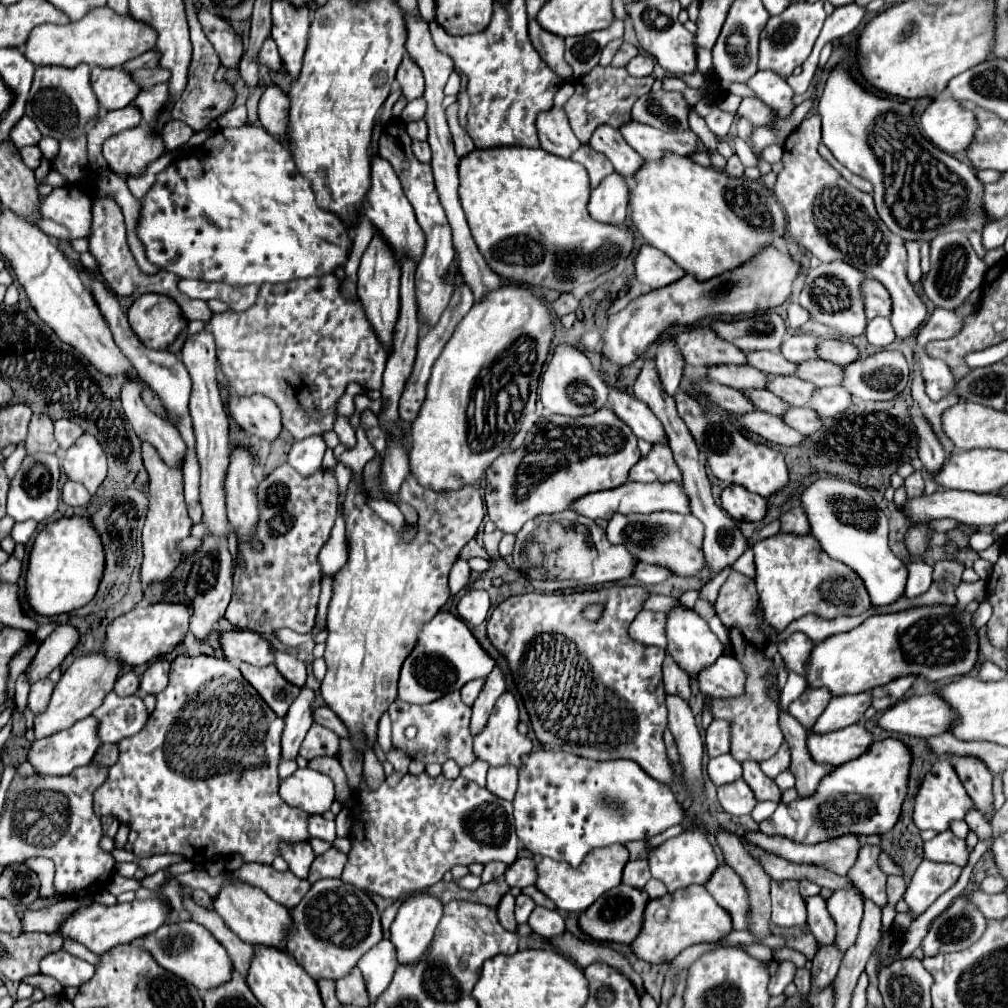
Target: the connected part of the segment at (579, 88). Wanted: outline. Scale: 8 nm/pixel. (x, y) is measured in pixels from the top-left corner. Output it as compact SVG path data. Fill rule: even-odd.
M595 67L585 77L579 77L575 81L573 97L563 107L567 111L569 123L571 123L571 127L575 131L575 137L581 143L587 143L591 133L599 125L607 123L611 127L619 127L625 121L629 121L633 103L639 99L639 95L645 95L645 93L651 91L653 81L655 79L651 75L649 77L633 77L625 69L615 69L615 67Z

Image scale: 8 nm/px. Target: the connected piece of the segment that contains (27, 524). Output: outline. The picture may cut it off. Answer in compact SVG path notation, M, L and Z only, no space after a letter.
M23 521L23 523L15 523L13 531L11 531L11 539L17 543L17 545L25 545L29 541L29 537L33 535L33 531L37 529L37 523L35 521Z

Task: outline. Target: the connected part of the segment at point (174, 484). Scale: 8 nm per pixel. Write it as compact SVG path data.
M143 445L143 463L149 473L149 511L143 525L143 563L141 563L141 583L165 583L173 571L179 567L183 551L179 549L179 541L189 537L191 519L187 515L187 507L183 501L183 475L179 469L167 467L167 463L159 457L159 453L151 445Z

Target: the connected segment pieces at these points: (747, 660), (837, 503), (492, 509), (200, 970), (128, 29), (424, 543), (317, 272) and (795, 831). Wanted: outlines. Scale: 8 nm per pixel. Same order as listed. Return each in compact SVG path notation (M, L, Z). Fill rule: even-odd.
M731 571L723 587L719 589L719 597L715 601L717 615L721 623L729 631L731 641L731 653L737 657L737 661L743 665L743 671L747 675L745 689L741 695L733 699L717 699L709 697L707 709L711 711L713 719L725 719L731 725L731 755L743 763L743 761L765 761L773 757L773 753L779 751L779 747L785 743L785 737L779 729L779 705L773 699L771 691L775 689L769 673L773 671L773 659L765 655L765 647L769 645L767 633L759 629L759 597L755 591L755 581L739 571Z
M827 475L805 487L799 499L809 519L811 535L821 543L831 559L841 561L857 571L865 583L865 589L869 591L873 605L893 603L903 595L907 569L905 563L897 559L887 545L887 515L875 505L875 499L867 487L857 487L857 483L833 479L833 475Z
M607 407L577 419L545 415L531 443L521 445L515 453L505 451L487 469L485 505L489 519L503 533L517 533L525 521L541 513L565 511L581 495L623 485L639 457L637 437Z
M179 921L173 925L163 925L157 931L153 931L153 935L145 935L145 939L137 939L137 943L133 945L141 945L145 951L153 955L153 959L161 967L195 985L199 991L213 989L231 979L233 965L225 947L199 923Z
M97 7L89 11L83 19L67 23L67 25L41 25L35 27L25 43L25 57L33 65L63 65L75 67L79 63L101 65L101 67L121 67L129 59L143 55L153 49L157 41L157 33L153 27L133 19L131 15L117 15L109 11L109 7Z
M411 475L401 485L401 493L393 497L395 501L405 501L413 505L419 513L419 533L411 543L399 539L391 525L387 525L381 517L377 517L367 505L361 489L357 485L349 485L345 505L345 523L347 523L347 539L349 539L349 559L345 567L335 577L333 599L327 615L327 649L325 663L327 675L321 681L321 697L327 707L343 721L349 731L349 741L353 749L363 755L367 749L375 747L377 727L383 713L397 699L397 679L399 669L405 657L413 651L417 643L417 633L423 623L431 621L433 615L447 603L451 591L447 585L447 575L451 571L453 561L457 559L461 547L465 547L477 533L485 511L483 499L477 487L463 487L457 493L435 493L421 487Z
M243 125L239 129L219 129L199 147L199 153L191 153L187 157L175 159L165 171L157 175L157 181L151 185L151 189L139 199L141 213L137 217L135 235L145 247L145 257L159 269L175 273L179 279L197 279L205 283L221 281L229 285L249 285L249 283L263 285L263 283L287 283L287 281L301 279L301 277L321 277L325 273L335 271L335 267L345 263L347 253L351 249L351 239L349 239L349 231L343 225L343 221L337 215L319 209L309 197L311 197L309 181L301 177L301 173L297 171L289 149L281 141L277 141L271 133L255 125Z
M883 739L869 747L869 751L851 763L835 767L817 793L807 799L797 799L789 805L779 803L777 811L759 823L759 829L767 835L783 835L799 843L819 843L841 835L883 835L893 829L901 815L901 805L907 797L909 771L913 763L911 749L899 739Z

